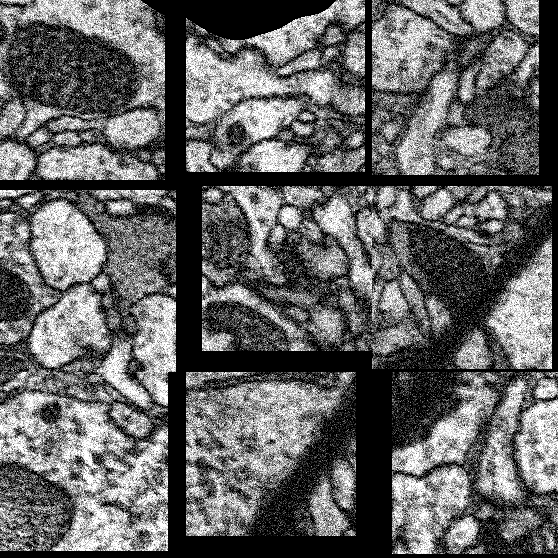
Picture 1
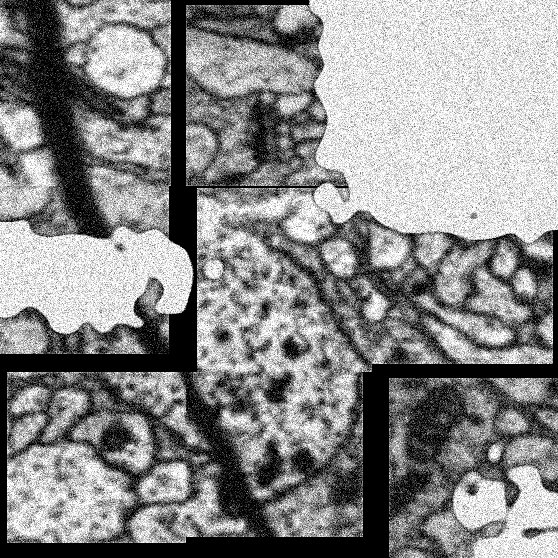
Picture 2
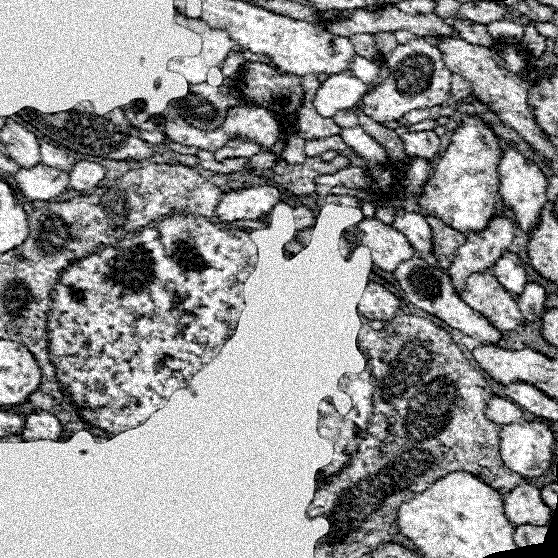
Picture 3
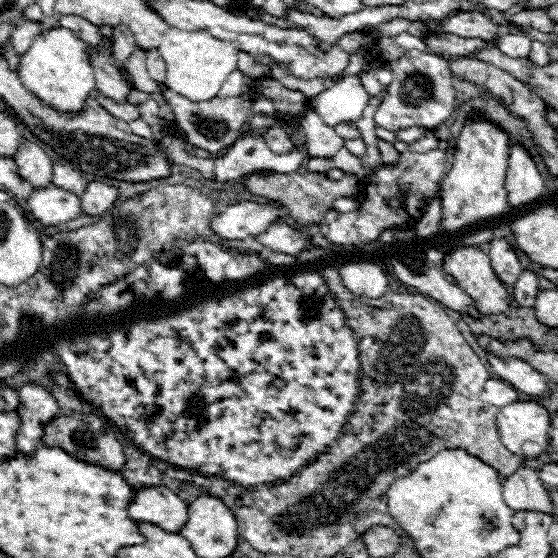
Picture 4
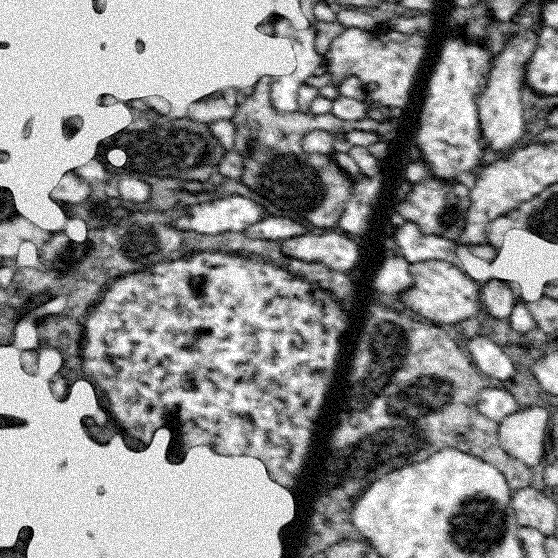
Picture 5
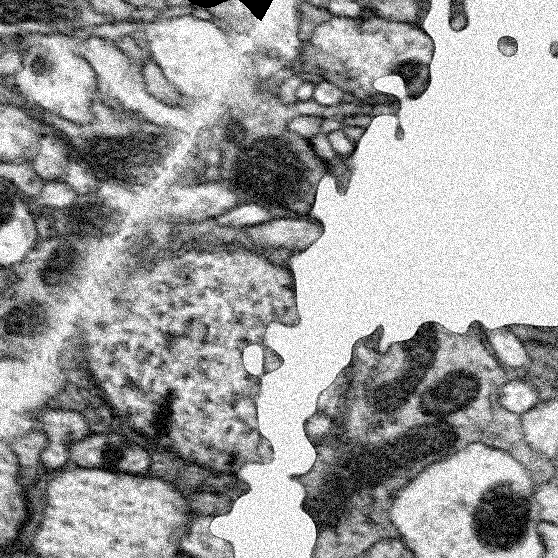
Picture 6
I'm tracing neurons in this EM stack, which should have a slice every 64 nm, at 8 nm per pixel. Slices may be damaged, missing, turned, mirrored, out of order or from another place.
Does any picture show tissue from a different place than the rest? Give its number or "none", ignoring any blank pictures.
1

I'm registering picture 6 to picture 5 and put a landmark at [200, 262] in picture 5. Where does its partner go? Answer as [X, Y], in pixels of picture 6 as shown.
[188, 249]

